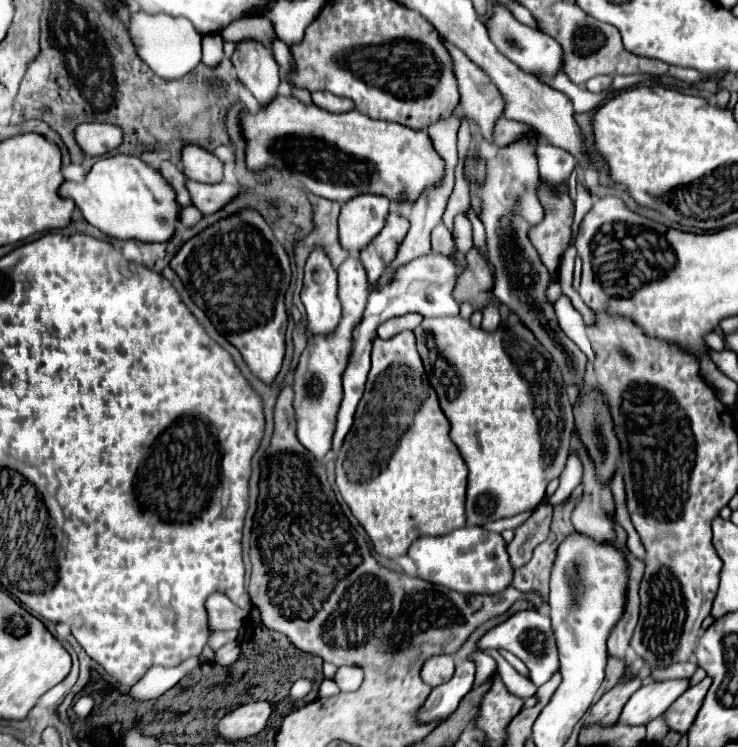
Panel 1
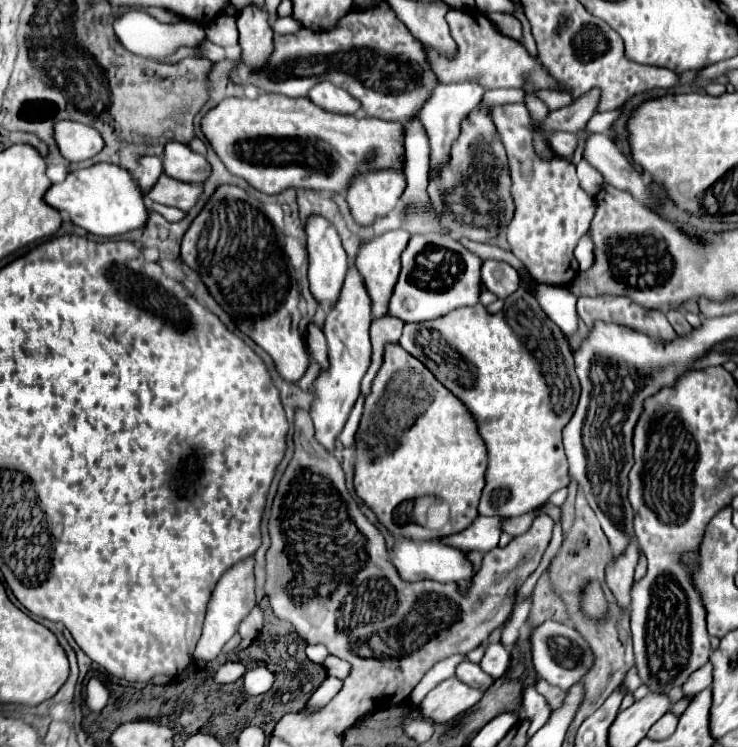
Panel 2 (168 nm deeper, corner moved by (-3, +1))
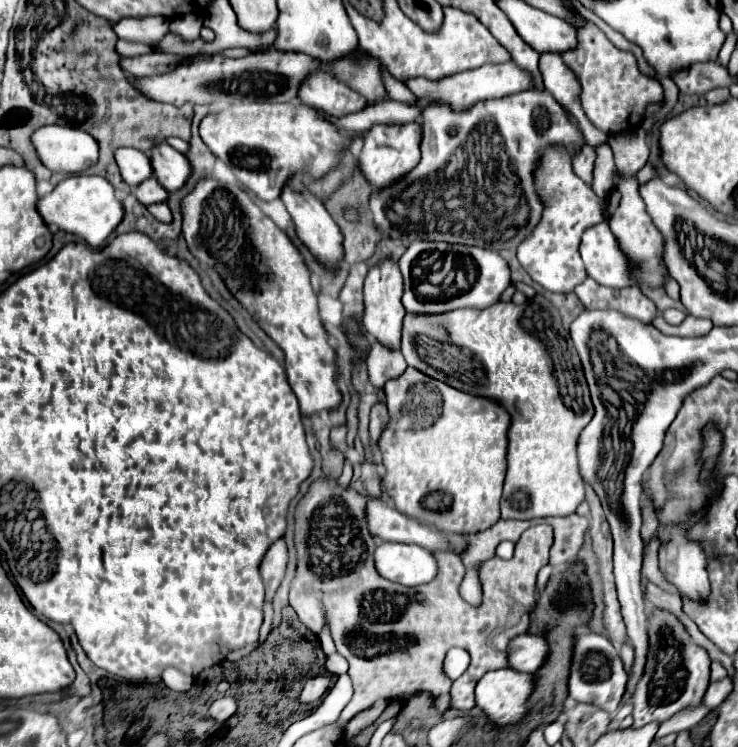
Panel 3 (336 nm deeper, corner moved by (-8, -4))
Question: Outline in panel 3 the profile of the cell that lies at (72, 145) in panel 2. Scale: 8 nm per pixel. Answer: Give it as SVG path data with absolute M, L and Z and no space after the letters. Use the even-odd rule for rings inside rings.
M42 126L34 132L32 144L38 152L40 162L52 172L82 174L98 162L96 140L72 126Z

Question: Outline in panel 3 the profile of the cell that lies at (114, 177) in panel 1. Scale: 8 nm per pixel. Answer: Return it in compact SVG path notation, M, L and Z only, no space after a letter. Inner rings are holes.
M70 176L62 180L48 196L38 200L38 212L42 220L52 226L56 224L60 230L76 234L84 238L90 246L98 248L110 236L110 232L122 220L122 202L114 196L114 188L100 176Z

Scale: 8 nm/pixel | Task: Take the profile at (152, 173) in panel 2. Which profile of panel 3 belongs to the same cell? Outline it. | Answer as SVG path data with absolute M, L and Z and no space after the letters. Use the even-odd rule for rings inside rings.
M118 148L114 154L120 174L128 186L138 186L142 180L152 176L150 158L144 152L138 152L134 148Z

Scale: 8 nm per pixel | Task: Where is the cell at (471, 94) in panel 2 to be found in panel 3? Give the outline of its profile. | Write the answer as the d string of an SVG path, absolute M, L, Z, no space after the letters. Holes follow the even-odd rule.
M504 62L504 64L484 64L482 68L474 68L474 70L466 70L442 80L424 80L424 78L414 78L414 80L402 80L410 92L418 98L426 98L428 104L430 102L438 102L444 100L448 102L452 108L456 110L466 110L472 104L480 102L480 100L488 100L488 98L502 98L506 94L516 94L522 90L528 90L534 86L534 78L528 70L518 68L514 62Z

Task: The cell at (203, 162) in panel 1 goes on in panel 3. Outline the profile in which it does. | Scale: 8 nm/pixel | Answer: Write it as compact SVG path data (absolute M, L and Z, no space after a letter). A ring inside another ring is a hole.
M166 142L156 144L156 148L150 152L150 164L154 178L166 188L168 192L180 190L188 176L190 176L190 162L184 154L168 146Z

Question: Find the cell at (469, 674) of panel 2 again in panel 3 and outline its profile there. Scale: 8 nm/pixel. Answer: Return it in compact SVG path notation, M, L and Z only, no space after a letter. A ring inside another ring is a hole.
M512 668L492 670L492 672L486 672L482 680L476 684L476 706L482 708L482 712L492 722L494 728L504 730L504 728L520 724L528 716L530 712L528 700L532 692L534 692L534 674L518 672Z

